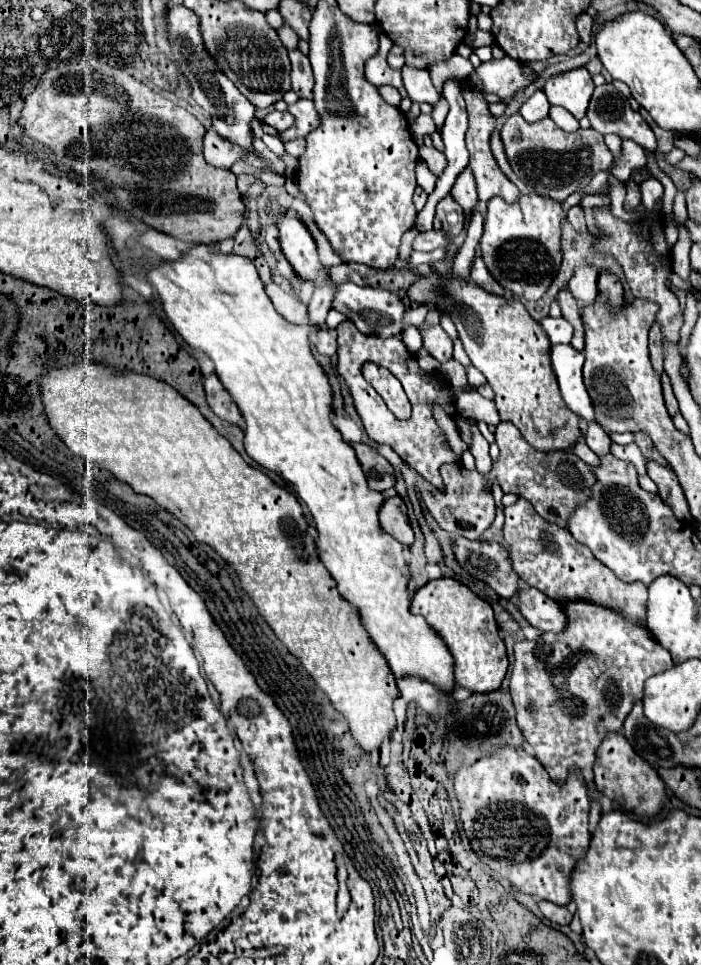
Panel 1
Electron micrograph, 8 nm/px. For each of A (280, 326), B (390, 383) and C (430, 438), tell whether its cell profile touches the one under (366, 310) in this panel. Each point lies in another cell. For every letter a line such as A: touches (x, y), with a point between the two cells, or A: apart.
A: apart
B: apart
C: touches (370, 334)

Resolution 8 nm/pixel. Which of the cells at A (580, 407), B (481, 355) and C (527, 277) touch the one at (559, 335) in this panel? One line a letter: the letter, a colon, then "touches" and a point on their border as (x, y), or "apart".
A: touches (561, 343)
B: touches (545, 331)
C: apart

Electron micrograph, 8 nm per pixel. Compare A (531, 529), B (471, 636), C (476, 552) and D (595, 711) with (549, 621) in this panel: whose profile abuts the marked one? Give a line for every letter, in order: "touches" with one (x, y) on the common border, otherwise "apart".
A: touches (544, 593)
B: apart
C: touches (517, 593)
D: touches (566, 623)

